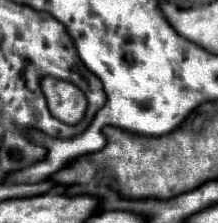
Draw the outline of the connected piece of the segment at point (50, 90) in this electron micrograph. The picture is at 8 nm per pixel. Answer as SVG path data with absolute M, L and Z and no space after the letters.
M53 76L41 78L41 90L47 98L49 112L65 124L79 122L85 114L85 94L71 82L57 80Z

